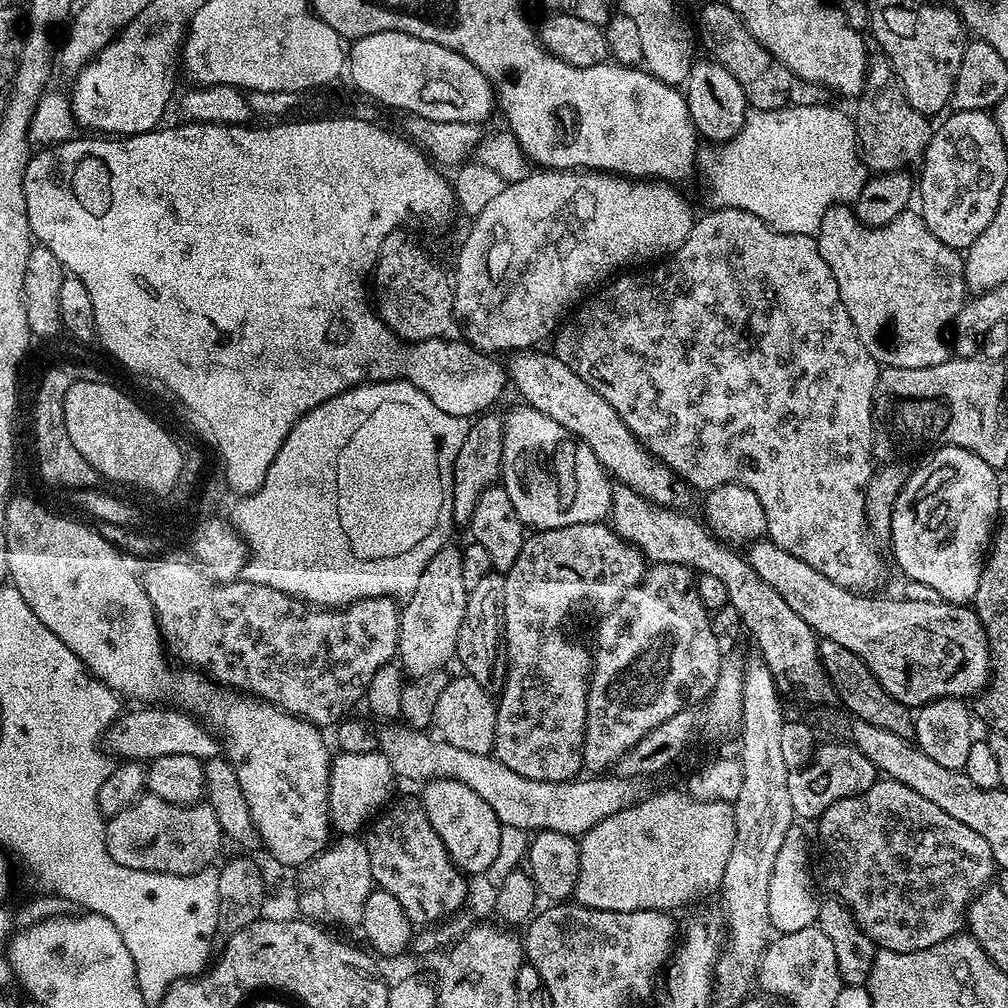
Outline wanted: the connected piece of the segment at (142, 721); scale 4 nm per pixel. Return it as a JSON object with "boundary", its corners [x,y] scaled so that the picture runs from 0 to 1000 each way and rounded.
{"boundary":[[[135,700],[132,706],[124,705],[101,731],[101,738],[112,751],[120,755],[146,756],[165,748],[188,748],[198,755],[210,753],[216,746],[213,729],[195,711],[170,700]]]}

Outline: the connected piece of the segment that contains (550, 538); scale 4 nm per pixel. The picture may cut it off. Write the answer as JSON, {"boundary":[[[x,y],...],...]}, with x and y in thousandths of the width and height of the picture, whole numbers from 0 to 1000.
{"boundary":[[[602,519],[570,520],[557,524],[542,524],[532,526],[521,535],[518,550],[510,557],[510,562],[500,568],[500,610],[498,612],[498,646],[502,652],[504,667],[500,670],[500,682],[494,688],[492,699],[492,735],[488,741],[493,754],[498,760],[510,764],[510,768],[518,768],[518,772],[537,774],[557,778],[560,774],[569,774],[576,769],[575,762],[580,761],[579,756],[579,721],[581,720],[581,696],[583,695],[583,677],[585,670],[587,649],[579,643],[577,625],[579,619],[585,615],[590,616],[610,601],[624,586],[631,582],[641,566],[641,553],[621,539],[612,528],[608,528]]]}

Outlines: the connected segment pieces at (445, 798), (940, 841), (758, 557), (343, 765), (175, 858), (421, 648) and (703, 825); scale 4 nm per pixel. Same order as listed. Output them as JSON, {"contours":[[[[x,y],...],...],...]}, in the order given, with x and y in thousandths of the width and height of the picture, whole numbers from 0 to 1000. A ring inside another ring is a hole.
{"contours":[[[[431,773],[420,779],[421,790],[419,797],[421,806],[427,812],[427,819],[438,831],[446,851],[452,860],[461,867],[467,865],[484,865],[487,862],[490,851],[494,851],[494,835],[496,834],[497,816],[466,780],[462,780],[453,774]]],[[[870,773],[869,777],[863,780],[863,784],[827,796],[827,800],[820,802],[812,811],[812,817],[813,817],[813,845],[817,848],[818,879],[825,884],[822,886],[844,905],[849,913],[849,918],[878,944],[910,944],[919,942],[936,933],[944,932],[957,920],[958,906],[964,894],[968,892],[970,885],[985,876],[986,866],[990,861],[988,852],[985,851],[982,843],[982,835],[978,835],[978,831],[974,831],[974,827],[966,827],[966,823],[962,823],[962,819],[958,819],[958,815],[950,815],[950,812],[942,812],[942,808],[938,808],[938,804],[927,800],[927,796],[923,796],[923,792],[915,792],[915,788],[911,788],[911,784],[903,784],[903,780],[890,774]]],[[[755,534],[747,536],[740,544],[742,561],[749,565],[752,573],[768,583],[776,591],[780,601],[805,621],[811,632],[831,637],[839,645],[851,649],[855,657],[871,673],[871,677],[891,696],[902,700],[912,700],[923,694],[931,694],[935,690],[964,692],[969,689],[980,672],[980,634],[976,622],[963,602],[955,599],[941,599],[932,593],[923,597],[914,595],[865,595],[864,590],[844,587],[842,583],[831,581],[819,573],[819,569],[812,569],[808,562],[800,562],[796,554],[788,554],[780,546],[776,546],[766,536]]],[[[376,744],[367,748],[337,746],[330,753],[327,764],[325,809],[328,820],[332,824],[334,821],[334,826],[337,827],[356,826],[356,821],[360,822],[386,797],[385,789],[389,786],[389,774],[391,775],[391,767],[387,756],[383,756]]],[[[140,788],[125,804],[110,811],[103,830],[105,843],[117,859],[174,869],[188,869],[207,860],[220,834],[218,816],[206,797],[174,798],[150,788]]],[[[441,542],[423,558],[411,589],[400,596],[397,604],[397,624],[393,649],[400,670],[405,673],[422,671],[428,667],[438,666],[440,658],[452,650],[454,625],[464,600],[464,586],[458,578],[458,547],[455,543]]],[[[655,786],[652,790],[643,790],[636,793],[623,802],[619,802],[613,808],[605,808],[593,819],[589,819],[578,829],[574,830],[575,858],[573,859],[573,875],[569,886],[570,896],[588,901],[589,903],[609,903],[610,905],[628,905],[629,903],[671,903],[686,893],[694,893],[701,885],[709,886],[716,875],[716,867],[720,867],[720,854],[724,852],[724,843],[728,843],[728,823],[730,822],[730,803],[721,794],[712,796],[696,796],[688,794],[686,790],[675,786]]]]}

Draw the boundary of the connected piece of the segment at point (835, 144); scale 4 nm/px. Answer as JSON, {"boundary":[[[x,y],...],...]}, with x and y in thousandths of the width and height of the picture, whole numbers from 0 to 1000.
{"boundary":[[[820,102],[809,103],[808,105],[783,105],[773,107],[772,109],[746,109],[738,117],[736,129],[732,129],[732,133],[724,140],[713,145],[698,145],[690,152],[690,162],[692,164],[692,175],[698,178],[698,183],[702,186],[702,194],[705,200],[712,206],[731,206],[732,208],[740,208],[744,212],[748,212],[752,216],[756,216],[756,220],[760,220],[769,230],[779,230],[780,232],[800,232],[801,234],[809,234],[815,216],[819,212],[819,208],[824,206],[826,202],[844,203],[851,196],[851,192],[855,188],[857,180],[861,178],[863,171],[858,167],[857,160],[853,154],[851,140],[849,138],[849,119],[841,116],[833,107],[821,107]]]}

